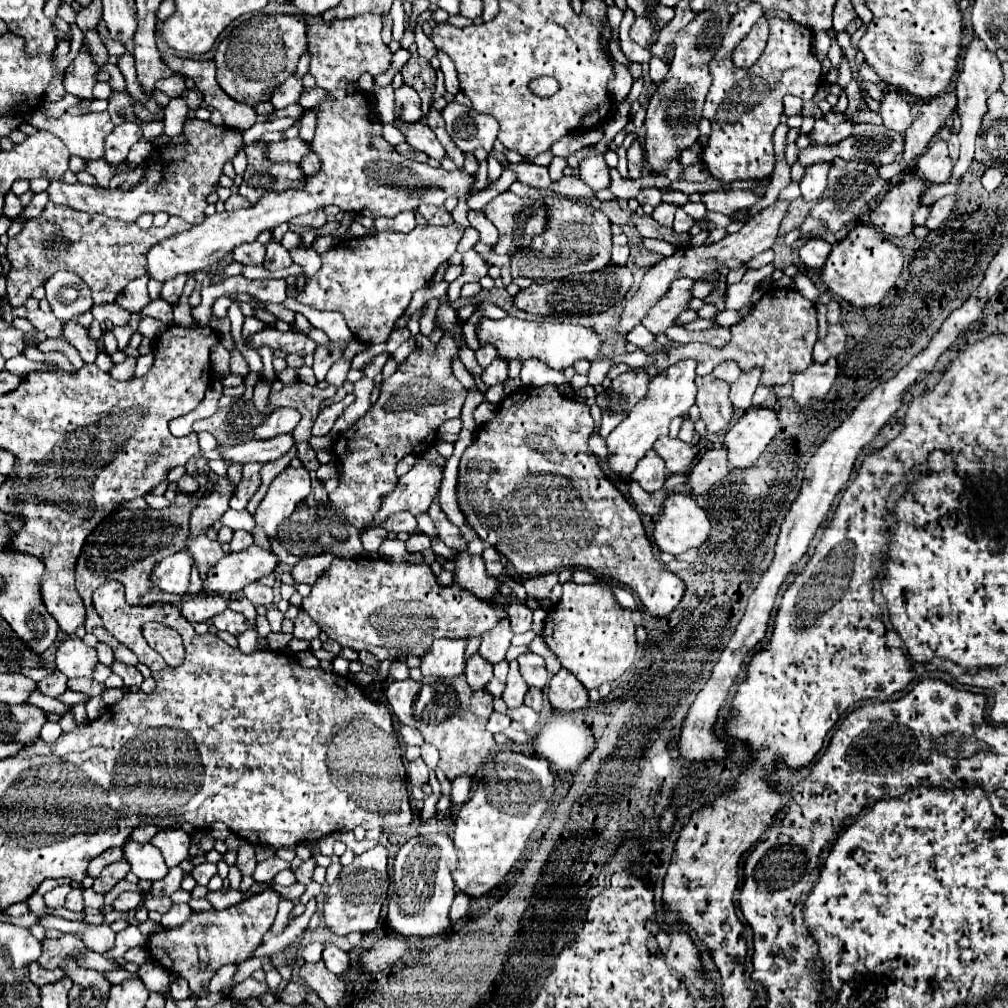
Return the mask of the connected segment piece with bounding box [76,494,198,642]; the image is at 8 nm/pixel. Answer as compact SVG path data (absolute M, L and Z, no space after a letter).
M176 494L176 500L170 508L164 510L128 510L120 508L104 518L94 532L88 536L76 564L76 590L84 600L86 608L86 630L96 634L104 642L104 630L100 632L98 614L92 606L92 592L106 582L106 576L118 580L126 588L126 598L132 598L132 606L150 606L156 602L180 602L180 596L166 594L154 586L150 586L150 572L156 562L160 562L168 554L176 554L184 550L184 540L188 538L188 520L198 500L192 500L188 494Z

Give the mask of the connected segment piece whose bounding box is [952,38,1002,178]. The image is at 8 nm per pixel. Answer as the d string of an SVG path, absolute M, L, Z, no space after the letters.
M974 38L966 50L964 50L964 58L962 58L962 68L960 74L956 78L956 94L958 94L958 106L956 112L962 120L962 128L958 132L958 140L960 140L960 158L954 166L954 174L952 178L960 178L974 160L975 143L978 132L980 132L982 118L986 114L986 100L990 98L990 94L994 94L996 90L1000 90L1002 84L1002 68L1000 68L1000 60L996 58L996 54L992 54L984 42L980 42L978 38Z

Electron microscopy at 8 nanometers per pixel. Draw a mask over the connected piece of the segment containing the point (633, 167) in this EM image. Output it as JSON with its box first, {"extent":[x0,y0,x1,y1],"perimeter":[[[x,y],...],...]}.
{"extent":[628,142,642,180],"perimeter":[[[634,142],[628,148],[628,172],[632,180],[640,178],[640,168],[642,168],[642,150],[640,150],[640,144]]]}

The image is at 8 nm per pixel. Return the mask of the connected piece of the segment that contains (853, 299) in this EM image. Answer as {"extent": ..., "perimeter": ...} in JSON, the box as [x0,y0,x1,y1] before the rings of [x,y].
{"extent":[820,226,904,310],"perimeter":[[[856,226],[848,232],[844,240],[840,240],[832,248],[832,254],[828,254],[828,262],[822,266],[820,278],[842,300],[846,300],[858,310],[864,310],[884,300],[888,290],[894,288],[902,268],[904,256],[896,244],[892,244],[884,234],[874,228]]]}

